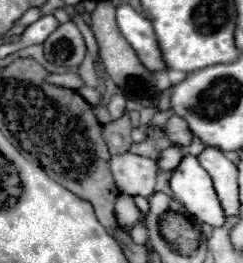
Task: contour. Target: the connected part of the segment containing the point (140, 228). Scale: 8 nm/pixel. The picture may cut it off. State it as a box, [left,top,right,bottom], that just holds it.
[131,220,147,244]

